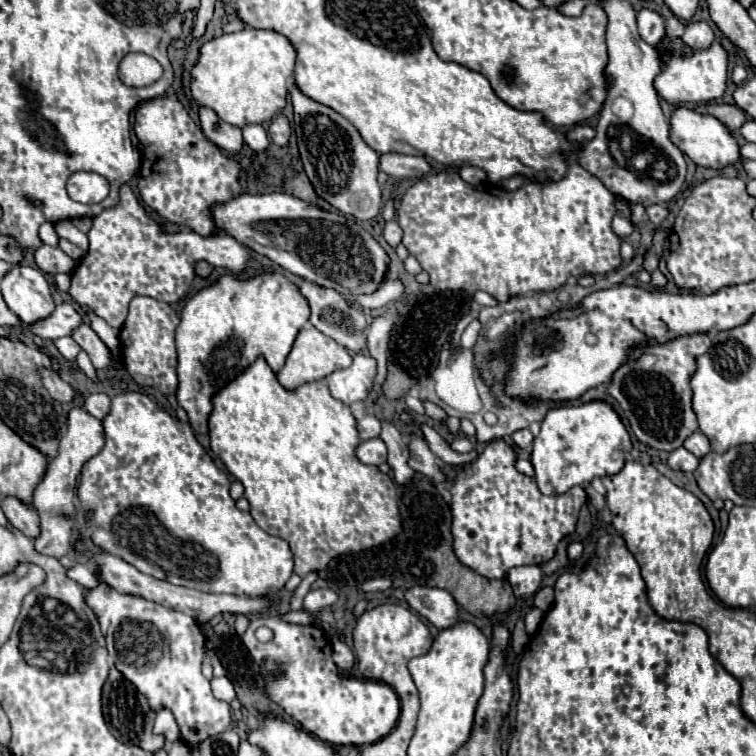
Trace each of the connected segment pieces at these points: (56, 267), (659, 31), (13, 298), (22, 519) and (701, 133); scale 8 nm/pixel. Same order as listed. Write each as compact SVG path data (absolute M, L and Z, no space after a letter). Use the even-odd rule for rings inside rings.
M41 244L35 250L35 262L43 272L49 274L57 274L57 272L71 272L71 268L75 268L75 260L69 258L59 246L49 246L49 244Z
M645 8L637 14L637 26L639 26L641 38L651 46L655 46L665 34L663 18L657 12L651 12L651 10L645 10Z
M13 266L1 278L1 292L7 306L27 324L49 316L55 308L43 272L31 266Z
M7 496L1 502L1 510L5 512L9 524L21 530L27 538L37 538L37 534L41 534L41 522L37 518L37 512L31 506L25 506L17 498Z
M677 106L671 114L671 124L669 124L669 136L671 142L685 154L689 156L697 166L705 168L725 168L731 166L733 162L741 160L739 156L739 146L729 134L729 130L713 116L709 114L699 114L695 110L689 110L685 106Z

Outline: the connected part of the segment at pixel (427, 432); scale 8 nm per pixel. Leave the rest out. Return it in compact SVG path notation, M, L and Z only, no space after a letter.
M421 424L419 428L421 428L423 438L429 442L429 448L431 448L443 462L453 464L453 466L461 466L461 464L473 462L473 460L477 458L477 452L475 452L475 450L473 450L473 452L467 452L467 454L457 454L457 452L453 452L453 450L449 448L449 444L447 444L433 428L429 428L429 426L425 426L425 424Z

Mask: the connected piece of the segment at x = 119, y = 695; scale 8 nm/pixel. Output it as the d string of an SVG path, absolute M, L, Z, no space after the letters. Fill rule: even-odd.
M113 666L109 672L109 678L103 686L103 716L113 732L113 736L123 744L135 744L147 752L159 752L163 750L165 736L153 732L155 722L155 710L149 708L147 698Z

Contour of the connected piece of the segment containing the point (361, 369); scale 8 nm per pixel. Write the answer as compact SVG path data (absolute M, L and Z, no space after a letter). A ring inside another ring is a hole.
M355 354L353 364L349 368L335 370L333 374L329 374L325 378L325 382L327 382L333 398L351 406L353 402L367 398L367 390L373 384L375 368L377 368L377 364L371 356Z

